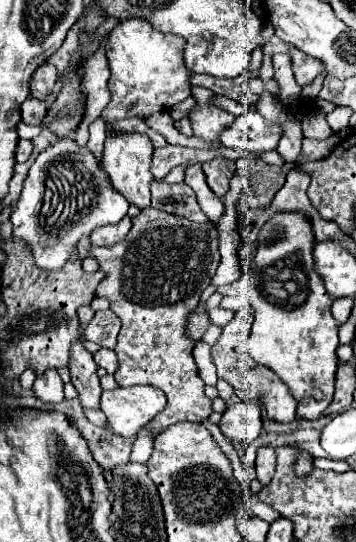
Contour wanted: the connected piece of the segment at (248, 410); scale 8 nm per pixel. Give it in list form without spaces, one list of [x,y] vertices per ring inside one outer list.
[[[241,400],[223,412],[219,428],[229,440],[253,442],[261,434],[261,428],[263,428],[261,426],[261,408],[253,402]]]

